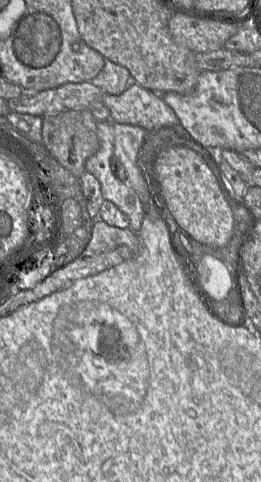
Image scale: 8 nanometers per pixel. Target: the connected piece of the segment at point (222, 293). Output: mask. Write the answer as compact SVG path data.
M210 254L203 255L197 263L198 287L215 301L224 300L233 289L231 273L226 265Z

